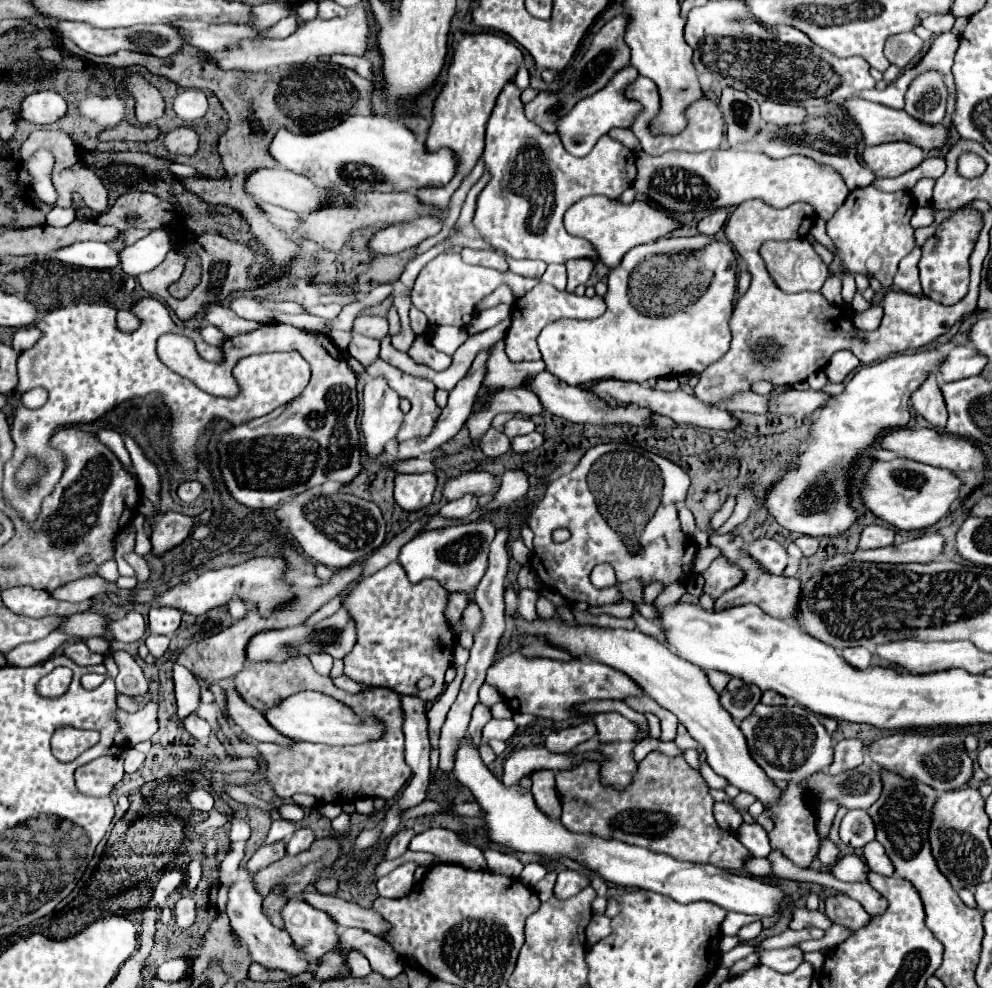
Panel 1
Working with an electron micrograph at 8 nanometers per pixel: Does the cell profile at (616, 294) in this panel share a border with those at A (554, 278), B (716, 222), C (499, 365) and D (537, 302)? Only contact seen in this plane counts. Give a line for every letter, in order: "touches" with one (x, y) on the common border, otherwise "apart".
A: apart
B: touches (706, 234)
C: touches (544, 363)
D: touches (568, 318)

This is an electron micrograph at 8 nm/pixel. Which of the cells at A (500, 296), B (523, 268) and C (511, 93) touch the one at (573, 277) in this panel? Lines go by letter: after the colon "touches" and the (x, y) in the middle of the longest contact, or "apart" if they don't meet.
A: apart
B: apart
C: touches (581, 257)

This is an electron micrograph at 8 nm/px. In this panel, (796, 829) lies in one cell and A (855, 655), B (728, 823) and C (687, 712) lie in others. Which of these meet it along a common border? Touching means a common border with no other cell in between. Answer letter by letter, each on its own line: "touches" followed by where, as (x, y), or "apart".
A: apart
B: apart
C: touches (778, 803)

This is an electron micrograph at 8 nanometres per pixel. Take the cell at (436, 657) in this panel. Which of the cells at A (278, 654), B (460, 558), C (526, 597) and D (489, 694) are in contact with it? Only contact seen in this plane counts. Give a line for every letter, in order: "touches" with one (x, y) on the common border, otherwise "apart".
A: touches (356, 630)
B: touches (423, 580)
C: apart
D: apart

